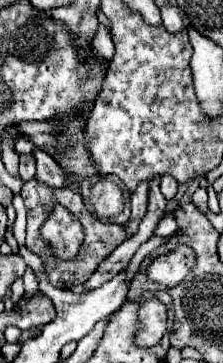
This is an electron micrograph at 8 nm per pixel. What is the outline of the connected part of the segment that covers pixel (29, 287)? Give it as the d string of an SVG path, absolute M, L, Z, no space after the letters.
M27 267L27 270L23 275L23 282L25 296L34 294L39 290L39 284L37 282L36 276L29 267Z

